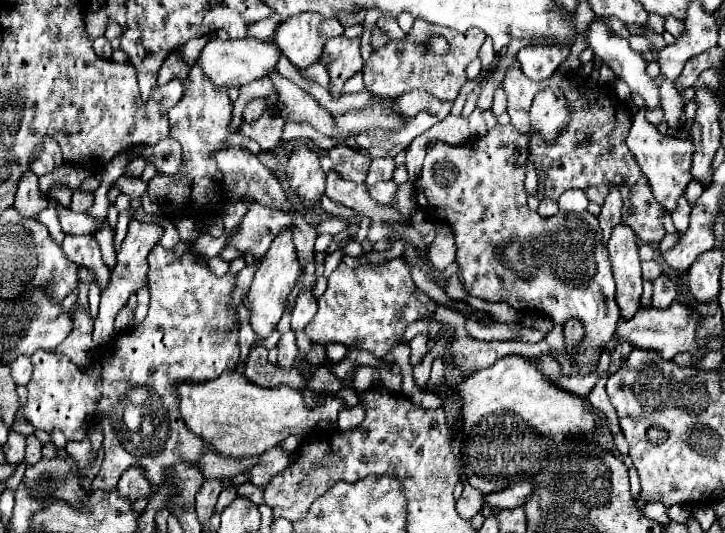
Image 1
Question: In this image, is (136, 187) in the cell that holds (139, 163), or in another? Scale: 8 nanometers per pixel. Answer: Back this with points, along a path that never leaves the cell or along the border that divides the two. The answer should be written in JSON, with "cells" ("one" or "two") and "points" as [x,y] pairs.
{"cells":"two","points":[[124,174],[126,177],[132,179],[140,178]]}

